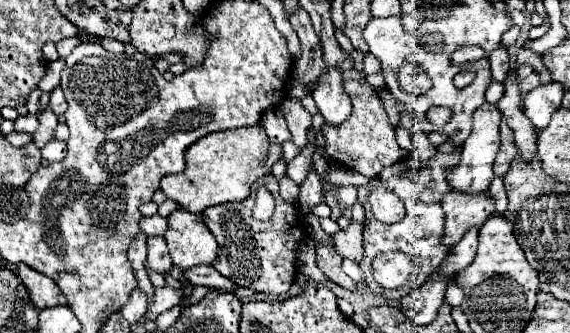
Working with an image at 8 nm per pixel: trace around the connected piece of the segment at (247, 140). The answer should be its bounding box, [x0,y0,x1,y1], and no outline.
[160,125,282,213]

